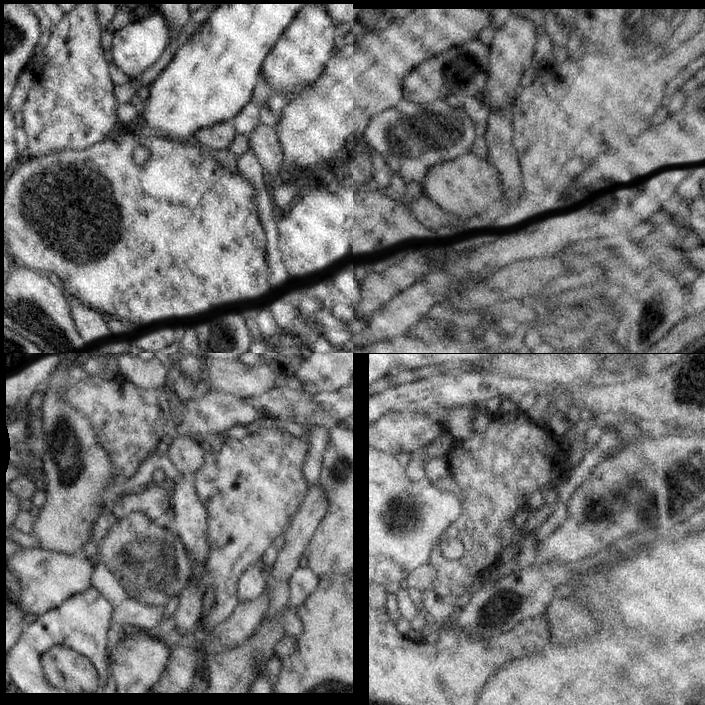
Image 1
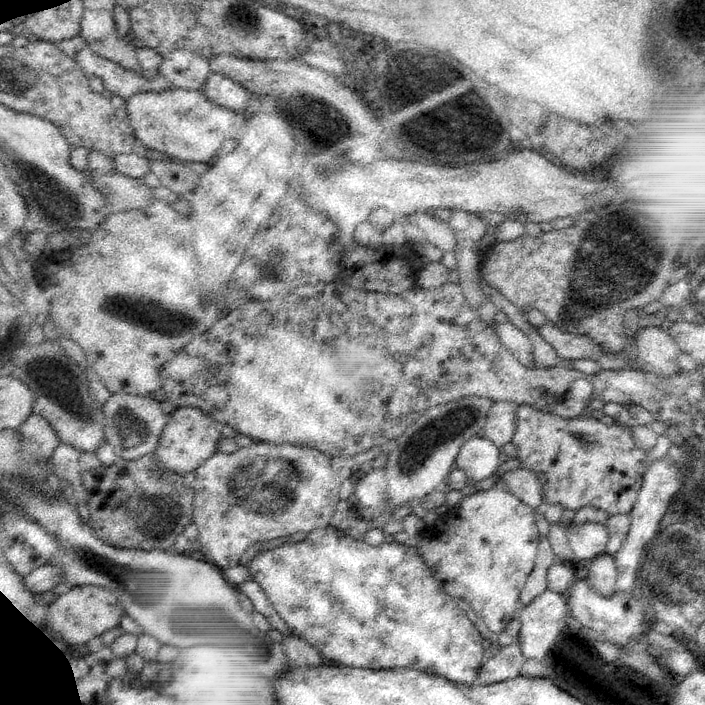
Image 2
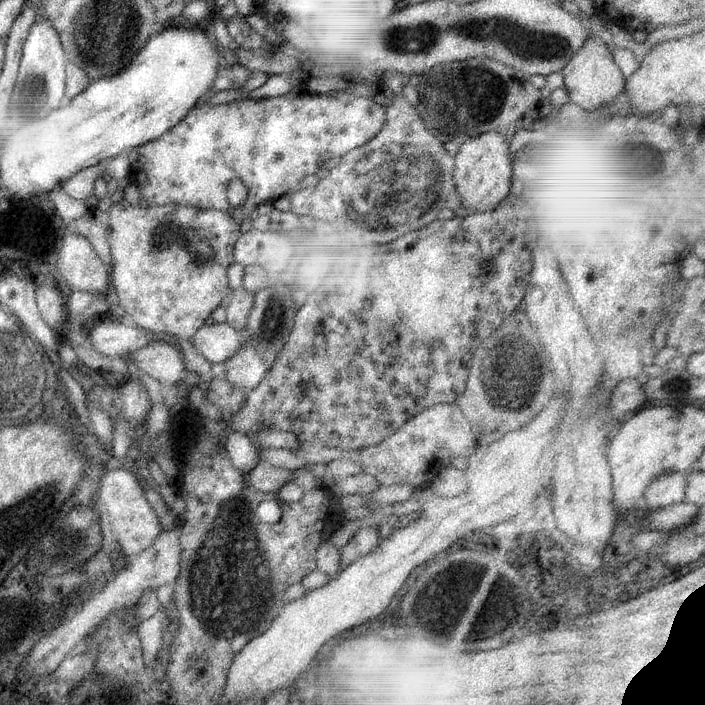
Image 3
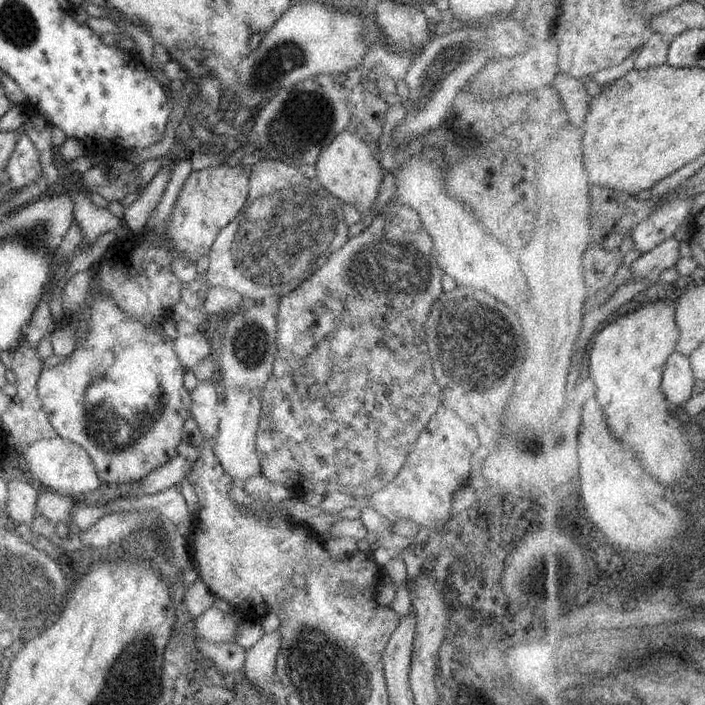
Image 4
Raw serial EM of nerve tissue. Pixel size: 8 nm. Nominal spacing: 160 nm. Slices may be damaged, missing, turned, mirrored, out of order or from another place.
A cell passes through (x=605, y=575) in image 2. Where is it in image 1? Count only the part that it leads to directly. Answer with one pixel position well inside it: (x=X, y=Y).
(x=188, y=456)

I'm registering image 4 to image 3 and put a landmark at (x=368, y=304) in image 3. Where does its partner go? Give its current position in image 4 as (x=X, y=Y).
(x=314, y=355)

